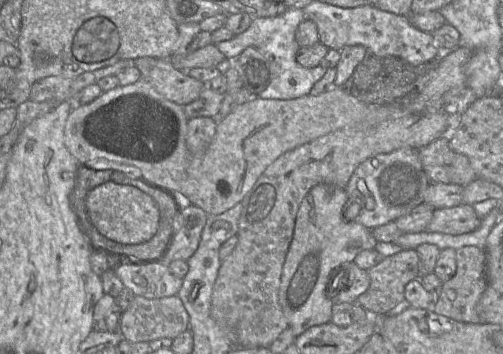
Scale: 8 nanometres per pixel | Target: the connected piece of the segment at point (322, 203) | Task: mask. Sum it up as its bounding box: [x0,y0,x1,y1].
[278,183,377,337]

